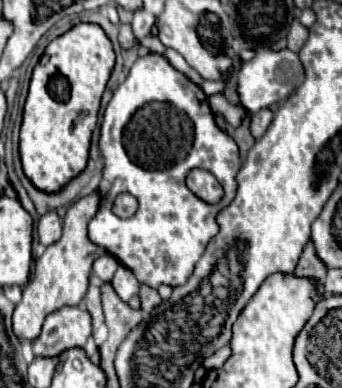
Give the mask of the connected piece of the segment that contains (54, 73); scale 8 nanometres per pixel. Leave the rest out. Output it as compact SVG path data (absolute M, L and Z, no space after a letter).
M80 23L56 37L34 67L20 129L20 159L26 177L40 191L58 193L84 171L100 99L112 69L112 43L102 27L92 23Z

